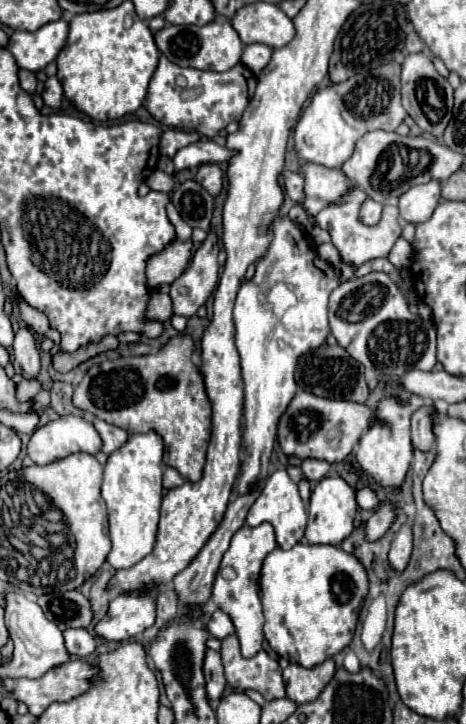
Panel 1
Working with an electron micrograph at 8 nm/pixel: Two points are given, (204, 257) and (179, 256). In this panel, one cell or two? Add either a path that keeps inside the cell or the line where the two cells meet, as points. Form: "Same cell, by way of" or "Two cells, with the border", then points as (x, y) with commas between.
Two cells, with the border (171, 285), (187, 269), (187, 266), (189, 265), (189, 262), (192, 258), (193, 249)

